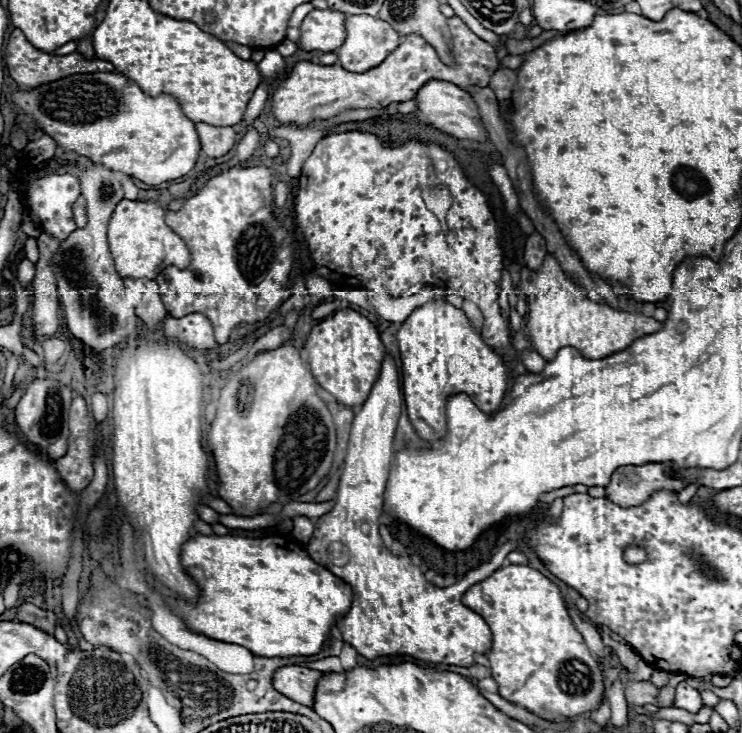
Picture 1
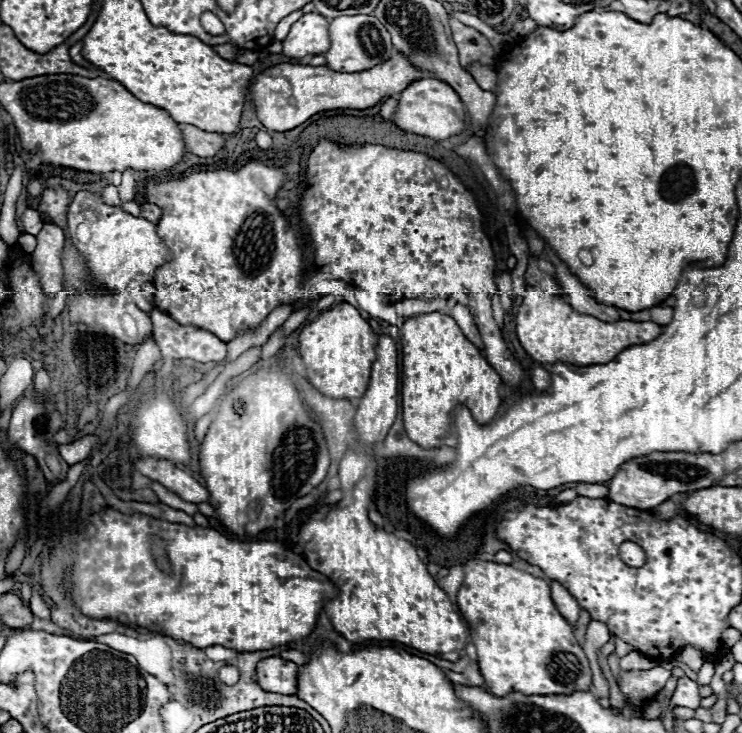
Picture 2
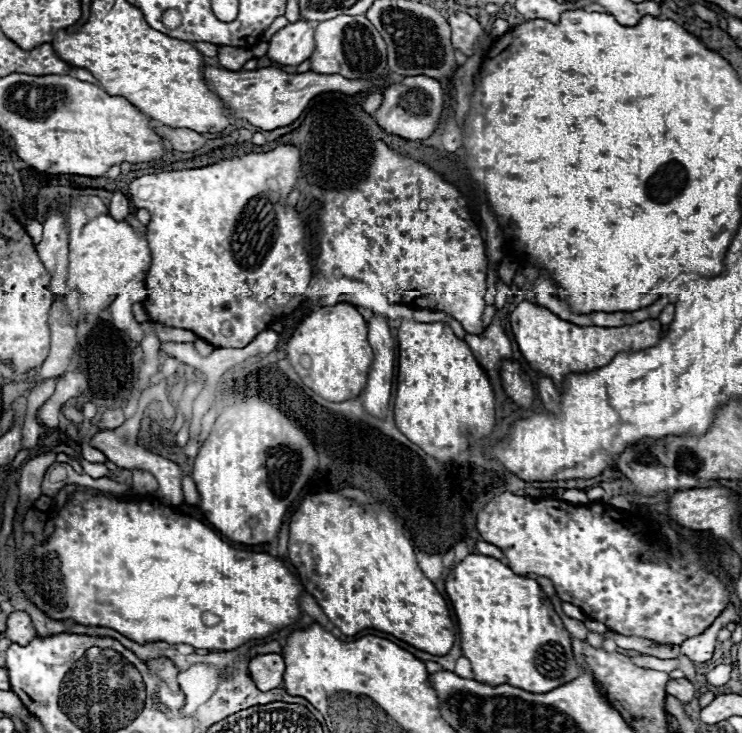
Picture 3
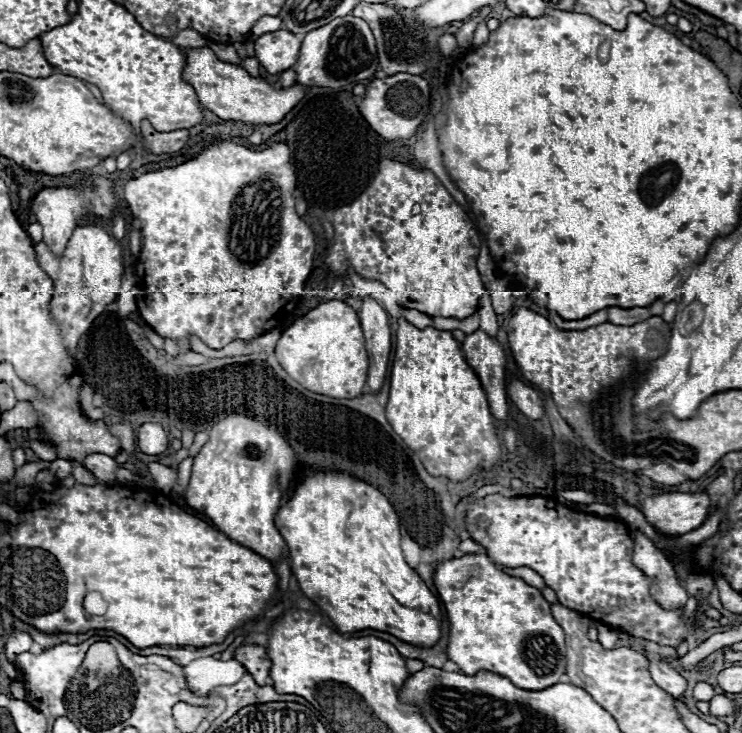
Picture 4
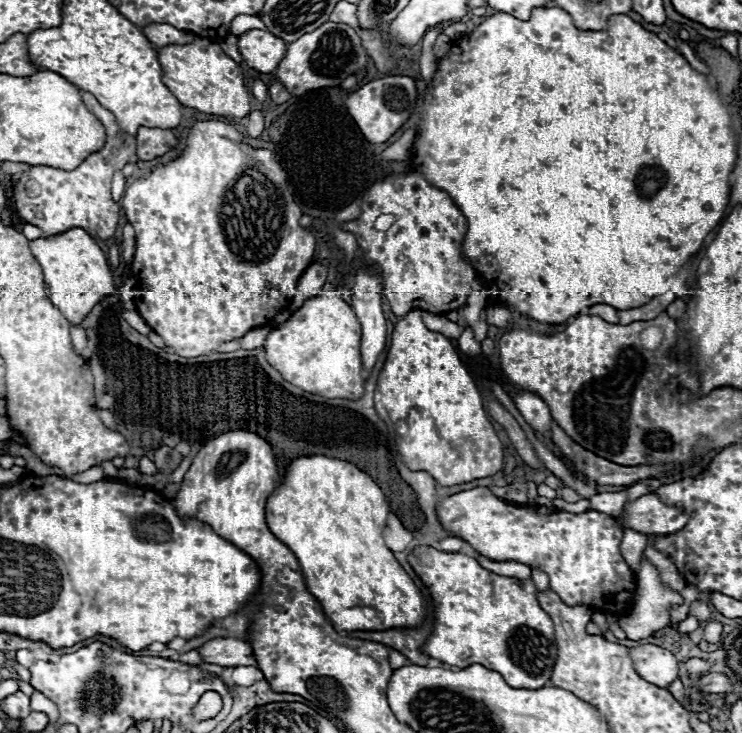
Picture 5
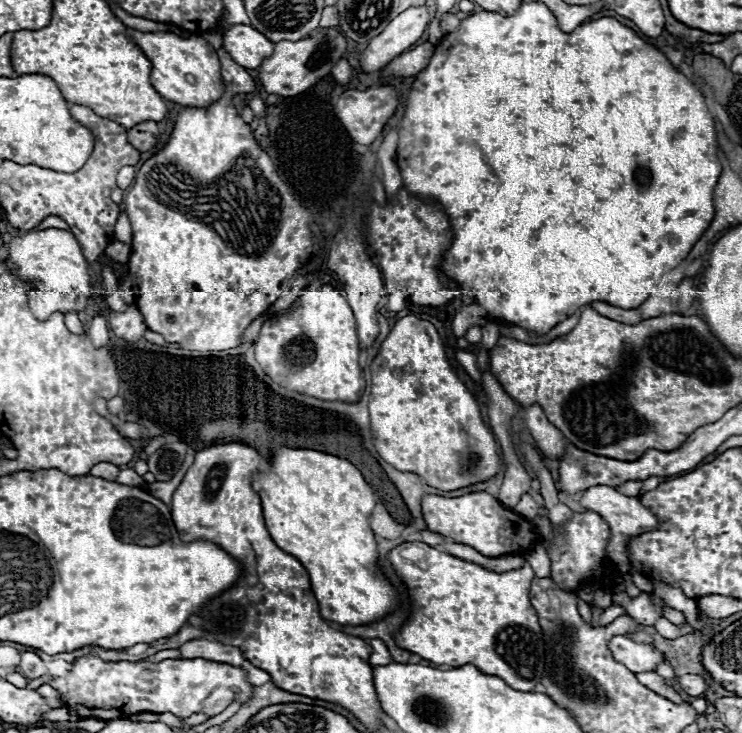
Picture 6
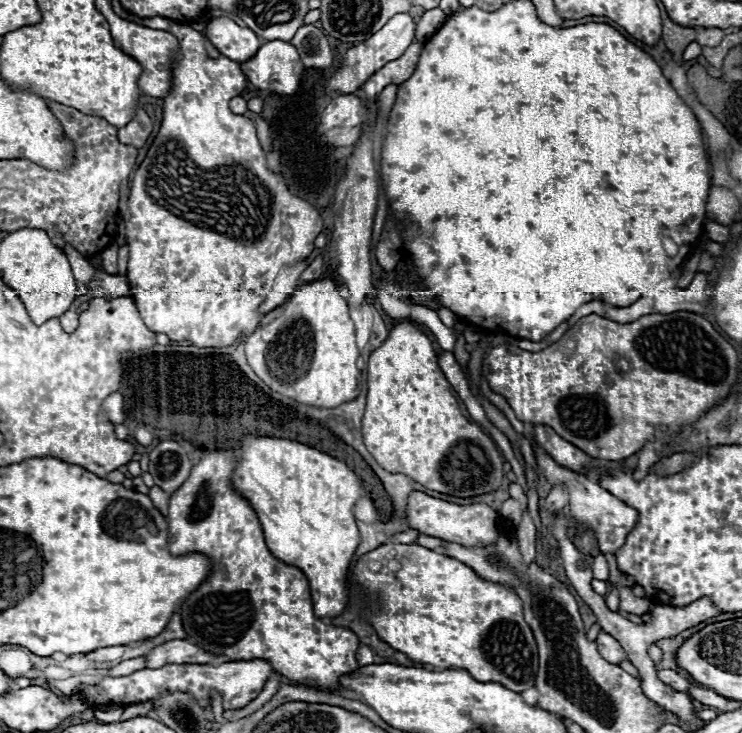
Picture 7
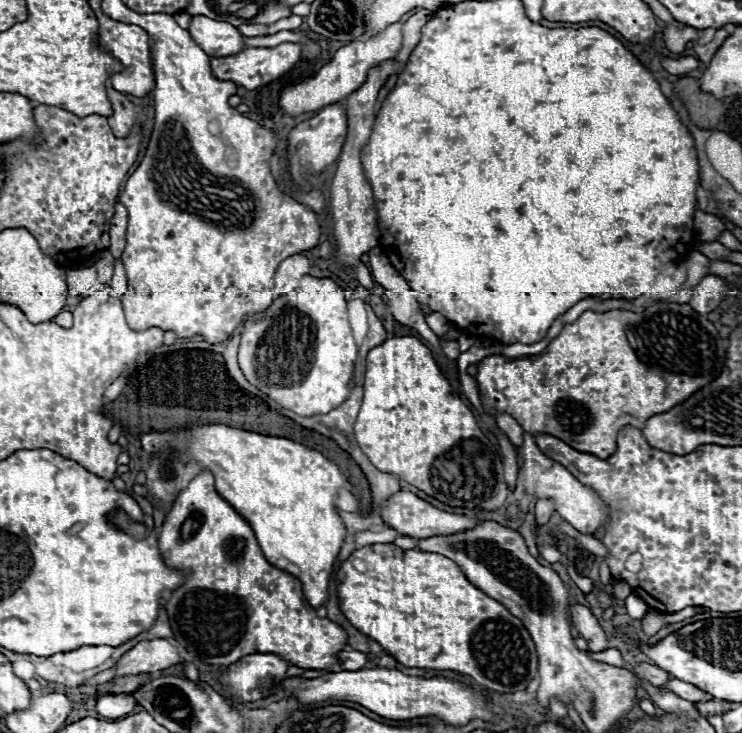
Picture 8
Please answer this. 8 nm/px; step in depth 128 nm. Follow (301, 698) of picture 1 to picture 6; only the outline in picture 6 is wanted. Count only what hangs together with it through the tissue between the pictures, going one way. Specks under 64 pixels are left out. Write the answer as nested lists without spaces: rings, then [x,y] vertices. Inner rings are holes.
[[[190,640],[180,646],[182,658],[204,658],[208,662],[220,662],[230,666],[242,666],[246,662],[242,650],[238,646],[222,644],[216,640]]]

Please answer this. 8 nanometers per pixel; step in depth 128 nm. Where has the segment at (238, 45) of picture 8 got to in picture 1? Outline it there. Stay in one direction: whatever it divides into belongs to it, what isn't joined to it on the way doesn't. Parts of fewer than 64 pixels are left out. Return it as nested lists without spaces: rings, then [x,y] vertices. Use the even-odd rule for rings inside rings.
[[[312,10],[302,22],[300,42],[302,50],[334,52],[346,40],[346,14],[340,10]]]

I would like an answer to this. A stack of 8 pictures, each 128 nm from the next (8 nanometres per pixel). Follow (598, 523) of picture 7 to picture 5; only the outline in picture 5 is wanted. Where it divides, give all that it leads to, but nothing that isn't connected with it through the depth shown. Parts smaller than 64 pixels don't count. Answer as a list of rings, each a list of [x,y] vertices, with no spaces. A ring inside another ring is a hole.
[[[658,494],[640,496],[636,502],[626,506],[622,516],[616,520],[624,528],[634,528],[642,534],[674,534],[682,530],[690,520],[690,514],[686,510],[668,506],[658,498]]]

